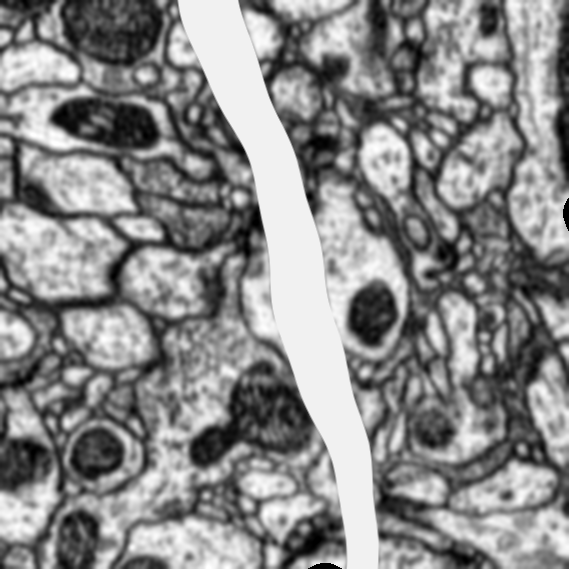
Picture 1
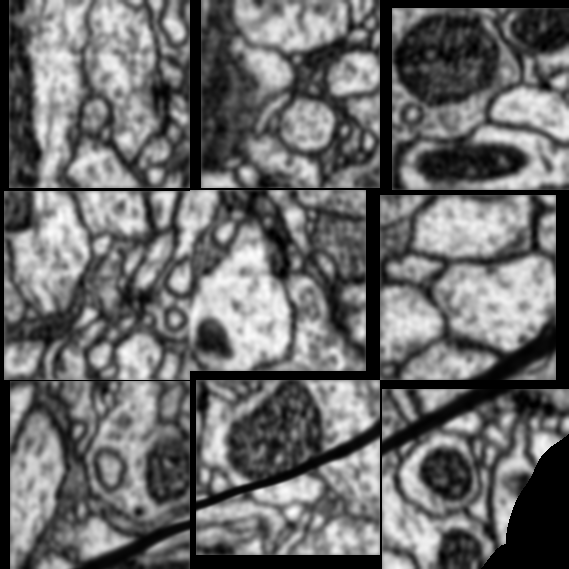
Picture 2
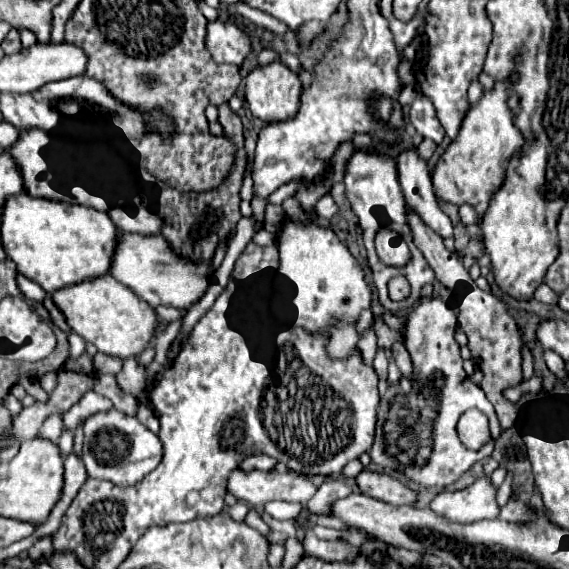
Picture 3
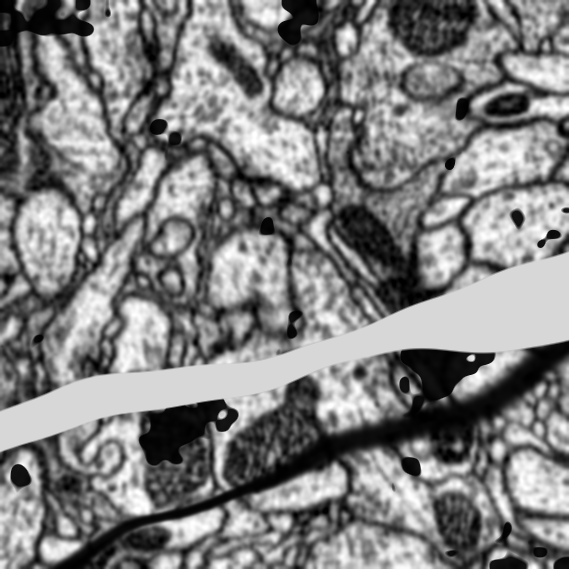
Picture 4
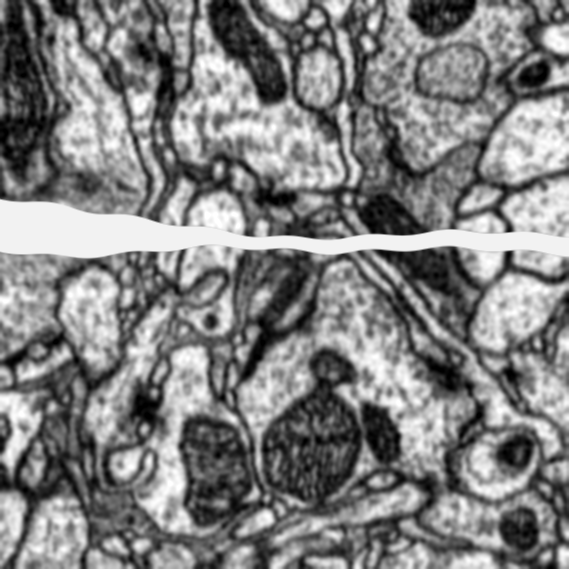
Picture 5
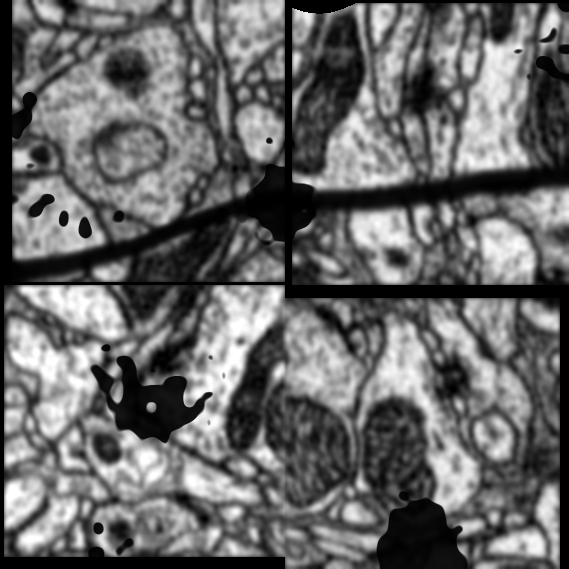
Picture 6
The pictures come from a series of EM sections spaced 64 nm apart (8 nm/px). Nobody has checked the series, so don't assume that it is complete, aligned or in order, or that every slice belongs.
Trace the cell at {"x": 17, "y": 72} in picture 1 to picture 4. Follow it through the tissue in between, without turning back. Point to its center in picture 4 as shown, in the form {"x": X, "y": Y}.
{"x": 546, "y": 72}

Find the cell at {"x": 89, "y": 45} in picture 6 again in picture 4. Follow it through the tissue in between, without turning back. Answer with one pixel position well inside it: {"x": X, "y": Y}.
{"x": 500, "y": 7}

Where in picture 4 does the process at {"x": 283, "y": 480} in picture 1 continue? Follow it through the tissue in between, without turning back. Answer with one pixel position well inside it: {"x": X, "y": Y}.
{"x": 301, "y": 491}

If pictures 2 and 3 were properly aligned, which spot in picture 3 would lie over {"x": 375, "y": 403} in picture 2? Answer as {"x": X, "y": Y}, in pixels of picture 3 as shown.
{"x": 206, "y": 369}

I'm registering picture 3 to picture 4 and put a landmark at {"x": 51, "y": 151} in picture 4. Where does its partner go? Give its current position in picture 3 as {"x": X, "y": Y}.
{"x": 515, "y": 162}

